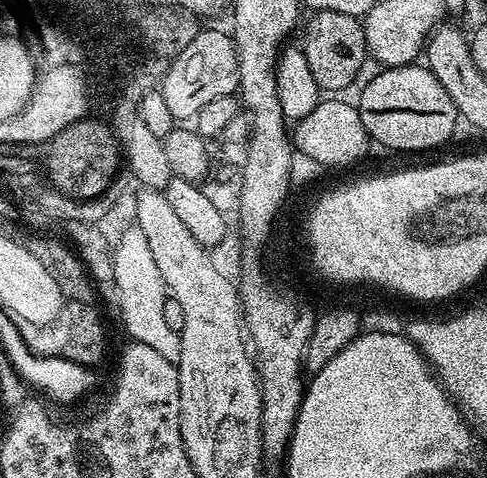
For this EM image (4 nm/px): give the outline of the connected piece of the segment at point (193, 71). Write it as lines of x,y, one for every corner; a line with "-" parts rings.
203,28
182,53
169,62
170,70
162,81
162,101
178,123
197,118
198,112
212,99
228,97
239,92
239,53
235,38
228,32

